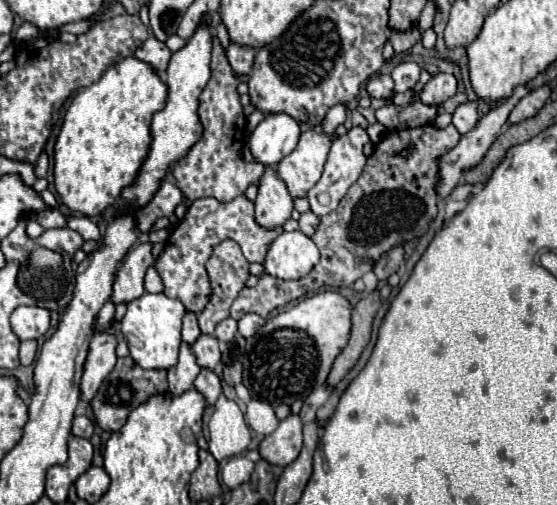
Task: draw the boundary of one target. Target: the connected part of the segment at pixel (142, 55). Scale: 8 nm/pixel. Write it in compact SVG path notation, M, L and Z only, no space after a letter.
M152 36L134 52L136 60L150 64L156 72L164 72L168 68L170 56L172 56L172 52L166 48L166 44L156 42L156 38L152 38Z

